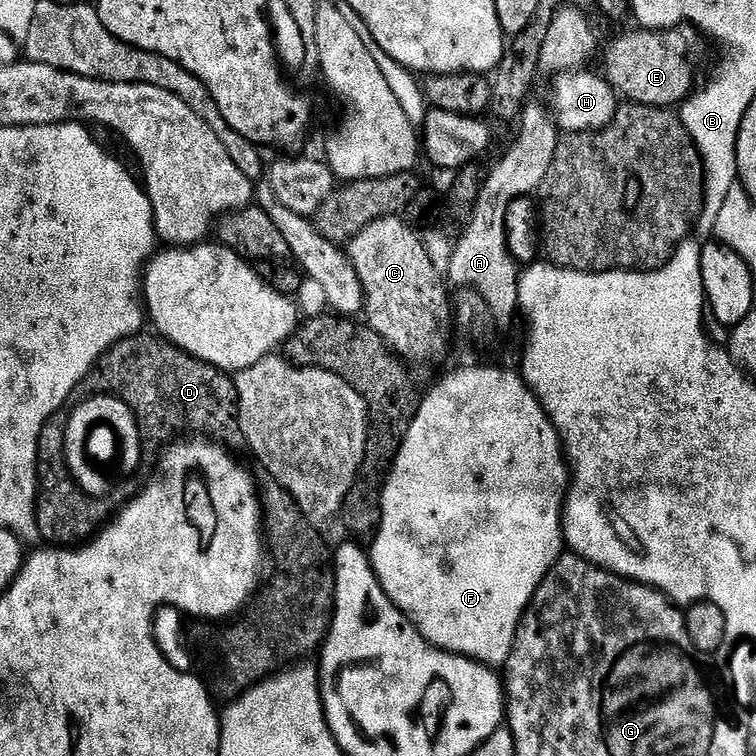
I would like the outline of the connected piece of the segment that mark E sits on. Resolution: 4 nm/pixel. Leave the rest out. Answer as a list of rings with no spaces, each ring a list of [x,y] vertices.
[[[691,26],[635,31],[618,37],[608,49],[603,49],[604,79],[625,101],[633,104],[667,109],[683,104],[698,84],[696,59],[705,43],[701,33]]]

